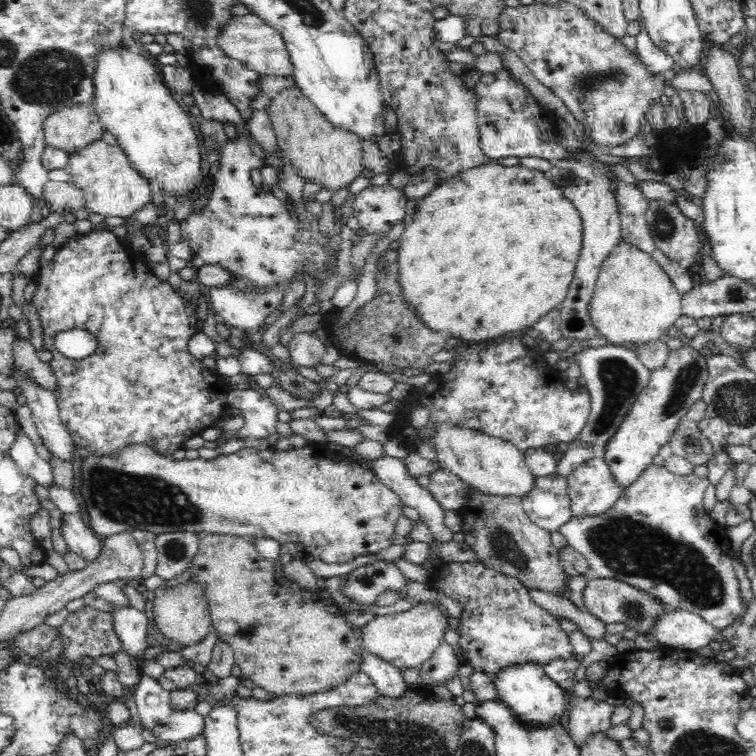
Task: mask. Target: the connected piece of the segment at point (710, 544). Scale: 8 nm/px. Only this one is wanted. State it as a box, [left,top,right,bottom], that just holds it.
[559,463,746,631]

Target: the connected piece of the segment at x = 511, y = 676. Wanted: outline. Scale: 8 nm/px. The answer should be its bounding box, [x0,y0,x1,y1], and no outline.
[494,661,565,725]

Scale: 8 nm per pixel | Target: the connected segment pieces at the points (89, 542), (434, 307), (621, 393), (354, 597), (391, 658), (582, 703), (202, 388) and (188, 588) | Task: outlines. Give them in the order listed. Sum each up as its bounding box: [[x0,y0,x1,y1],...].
[[60,513,102,565],[398,162,584,343],[570,344,651,448],[342,559,409,608],[358,602,448,670],[568,694,615,747],[32,230,230,456],[153,580,212,646]]

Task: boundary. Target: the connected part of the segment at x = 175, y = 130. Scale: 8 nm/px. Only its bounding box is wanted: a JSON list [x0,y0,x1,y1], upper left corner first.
[91,48,200,196]

